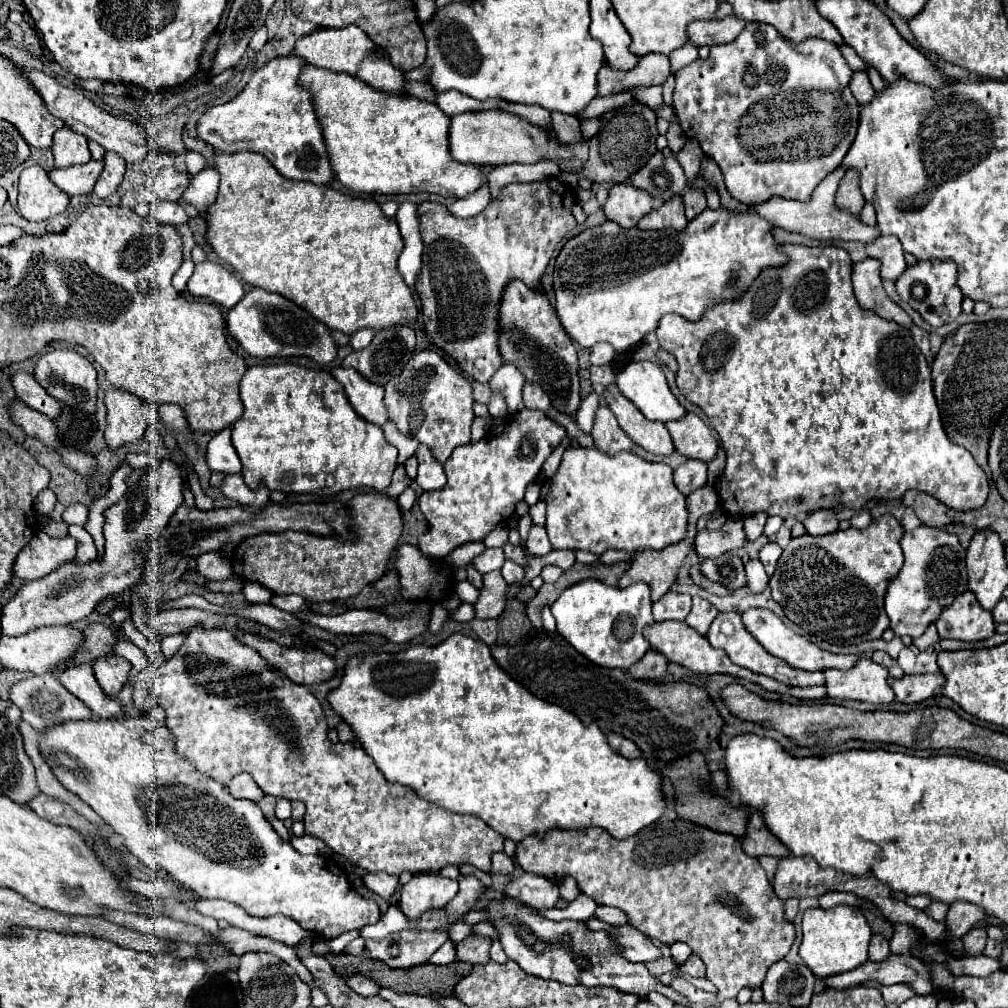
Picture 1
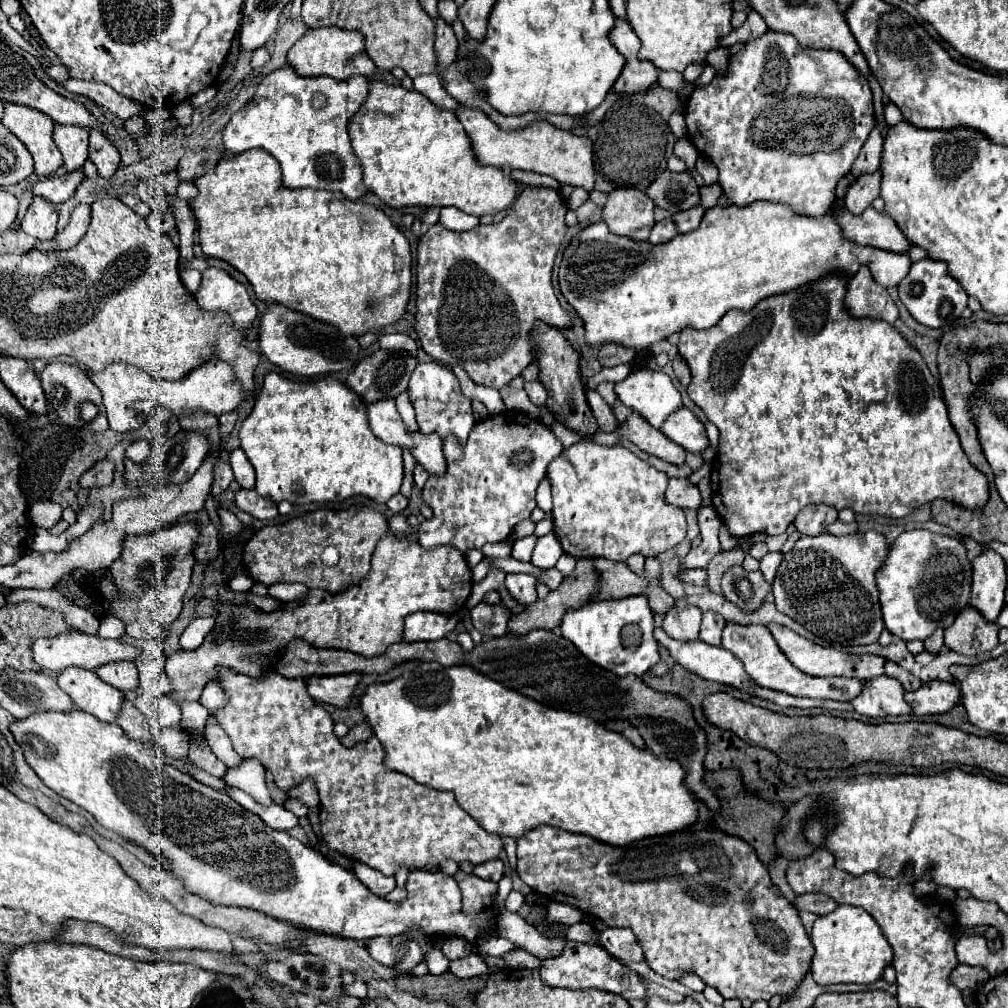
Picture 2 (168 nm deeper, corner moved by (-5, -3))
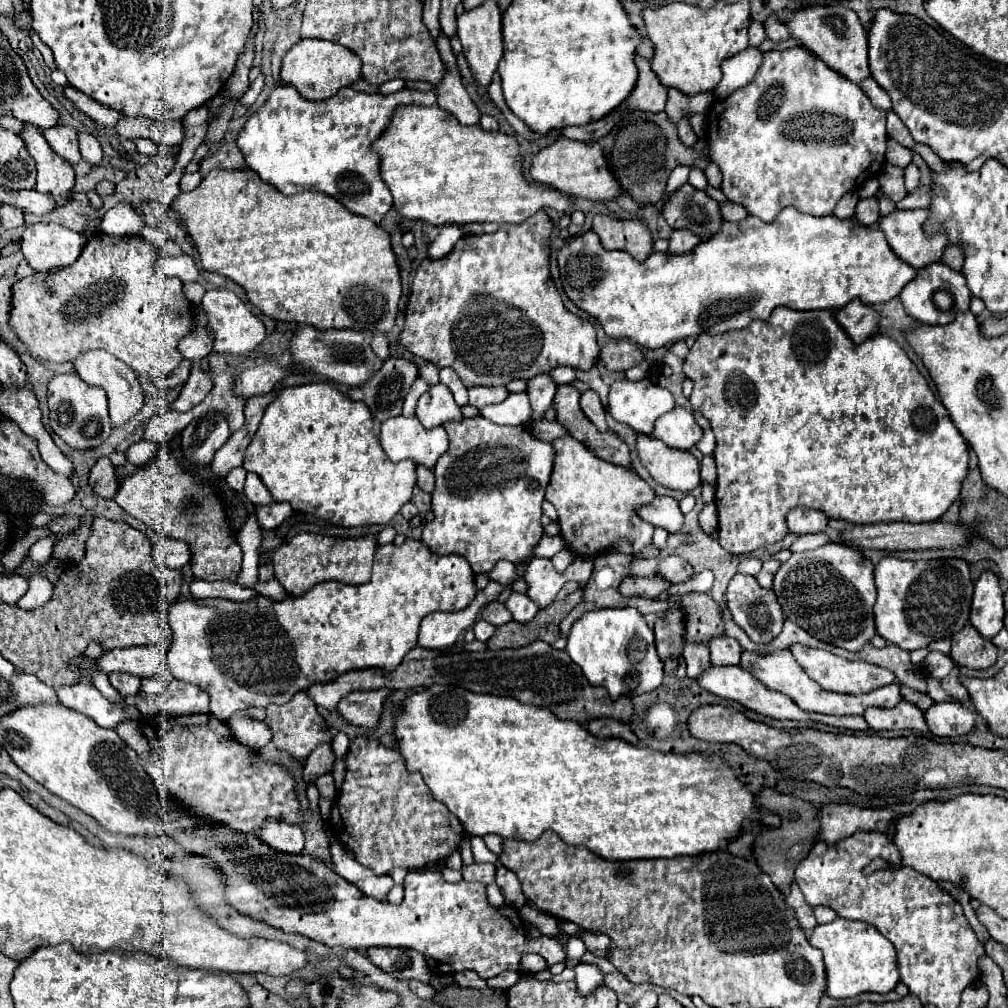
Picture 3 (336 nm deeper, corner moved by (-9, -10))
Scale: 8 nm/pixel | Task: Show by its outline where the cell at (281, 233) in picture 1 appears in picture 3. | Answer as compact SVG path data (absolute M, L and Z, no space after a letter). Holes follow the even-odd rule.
M239 168L239 170L213 170L213 172L209 172L195 190L181 192L173 200L171 206L179 214L185 232L193 238L193 242L199 250L203 268L237 282L247 292L249 302L253 306L257 306L265 316L275 318L275 320L283 320L283 322L297 322L297 324L313 326L319 330L351 328L357 332L389 332L393 328L397 304L401 300L401 278L399 278L399 268L397 268L395 254L391 248L391 238L381 226L375 226L371 220L345 210L345 206L335 202L335 198L331 198L327 194L319 194L319 192L303 192L303 194L295 194L295 196L285 196L279 190L267 186L259 178L259 174L255 174L255 170Z

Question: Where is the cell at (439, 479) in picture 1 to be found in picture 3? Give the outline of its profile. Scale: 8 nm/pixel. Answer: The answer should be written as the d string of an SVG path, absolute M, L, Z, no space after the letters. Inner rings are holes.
M395 416L381 426L381 446L391 462L411 458L417 464L433 468L439 456L447 450L449 440L441 426L427 430L417 418Z

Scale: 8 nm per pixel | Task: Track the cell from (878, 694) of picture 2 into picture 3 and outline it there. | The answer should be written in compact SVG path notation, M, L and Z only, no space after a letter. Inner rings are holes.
M901 702L895 708L871 708L865 712L865 720L871 730L915 730L927 734L927 722L923 712L909 702Z

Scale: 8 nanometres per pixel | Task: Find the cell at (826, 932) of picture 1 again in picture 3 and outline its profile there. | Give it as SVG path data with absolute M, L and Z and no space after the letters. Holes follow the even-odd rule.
M835 918L829 924L817 926L809 936L813 948L819 948L827 966L827 994L833 998L853 998L863 992L887 994L899 984L897 952L871 924L847 918Z

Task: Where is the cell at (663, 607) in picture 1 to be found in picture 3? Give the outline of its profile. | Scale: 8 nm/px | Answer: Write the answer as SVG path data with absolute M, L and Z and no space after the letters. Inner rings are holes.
M685 644L685 652L683 652L685 664L687 664L687 676L697 680L699 674L703 674L711 662L709 662L709 648L705 644Z

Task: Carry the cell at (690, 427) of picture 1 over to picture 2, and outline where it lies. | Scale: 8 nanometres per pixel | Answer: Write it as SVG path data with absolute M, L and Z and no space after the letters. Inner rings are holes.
M687 407L677 409L665 421L661 431L671 441L681 445L685 451L695 453L695 455L701 455L707 449L707 445L709 445L709 439L707 439L707 433L705 433L705 425Z

